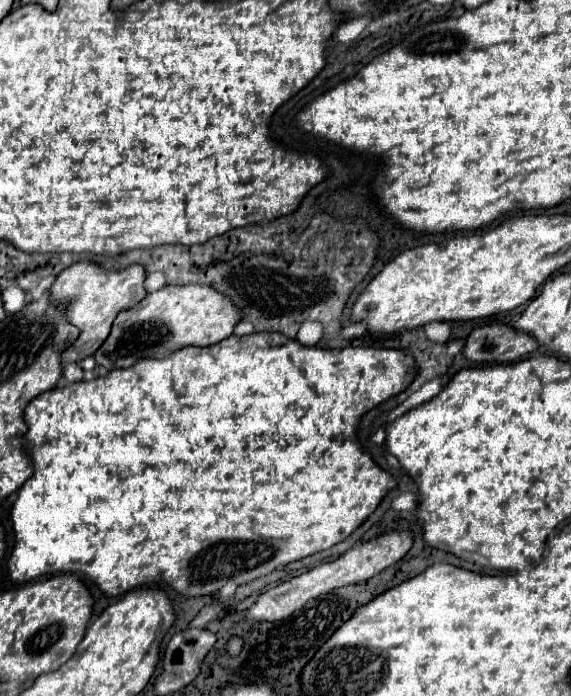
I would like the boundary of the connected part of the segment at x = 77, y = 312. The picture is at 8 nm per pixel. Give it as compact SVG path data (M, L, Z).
M78 262L68 266L66 270L62 270L54 284L50 286L50 302L54 306L64 306L64 316L70 324L74 324L76 328L80 328L78 338L74 340L74 344L70 348L64 350L62 354L62 362L70 364L70 362L78 362L82 356L92 356L100 344L106 340L110 326L114 322L114 316L120 310L132 308L138 300L144 298L144 282L146 274L144 268L140 264L134 264L126 270L118 270L118 272L104 272L100 270L96 264L92 262Z

